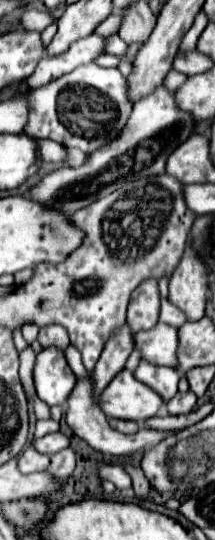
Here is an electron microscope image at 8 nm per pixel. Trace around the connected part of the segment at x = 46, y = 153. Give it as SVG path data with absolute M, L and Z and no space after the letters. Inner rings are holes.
M38 141L40 143L40 153L44 157L44 161L50 161L50 163L58 163L58 165L66 165L68 161L68 151L64 145L58 145L56 141Z

